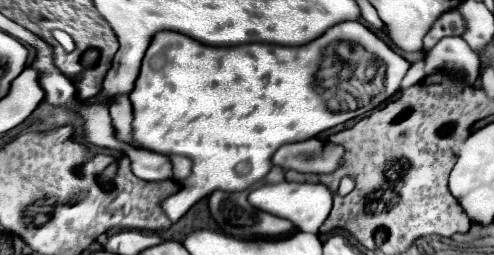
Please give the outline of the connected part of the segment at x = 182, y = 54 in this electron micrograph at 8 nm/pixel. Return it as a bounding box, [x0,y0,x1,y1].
[130,22,410,234]

